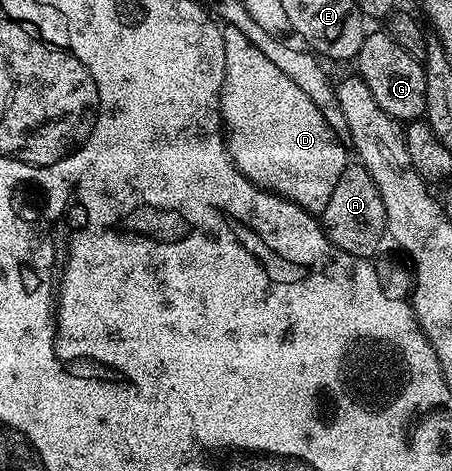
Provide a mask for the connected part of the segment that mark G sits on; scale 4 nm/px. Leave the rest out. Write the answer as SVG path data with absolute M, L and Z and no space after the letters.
M371 30L366 36L364 45L360 45L360 53L356 60L357 78L361 79L368 89L372 89L372 97L376 97L376 105L384 109L391 117L399 121L418 121L426 113L426 90L424 89L424 66L413 59L385 30Z

